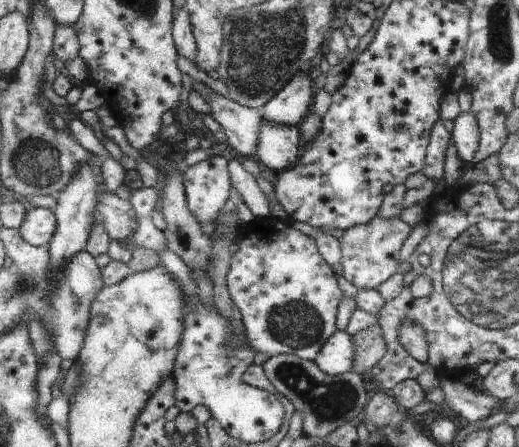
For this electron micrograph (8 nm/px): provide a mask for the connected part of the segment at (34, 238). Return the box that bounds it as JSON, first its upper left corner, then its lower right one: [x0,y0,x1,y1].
[20,208,59,247]

